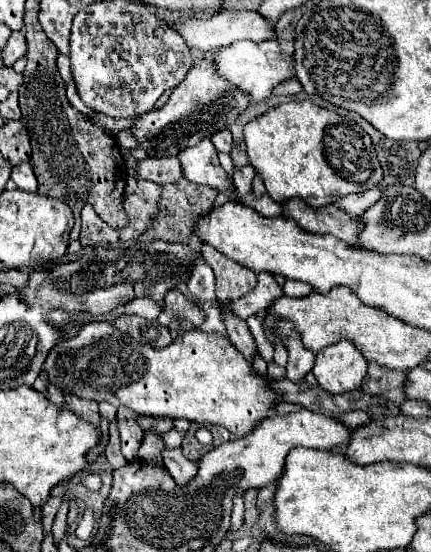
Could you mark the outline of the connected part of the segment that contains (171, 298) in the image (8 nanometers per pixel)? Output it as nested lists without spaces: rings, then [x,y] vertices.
[[[172,289],[164,297],[164,309],[162,309],[158,321],[160,321],[160,325],[168,327],[172,321],[178,321],[178,319],[186,319],[186,321],[194,323],[194,327],[200,327],[204,323],[204,311],[198,303],[190,301],[180,289]]]

